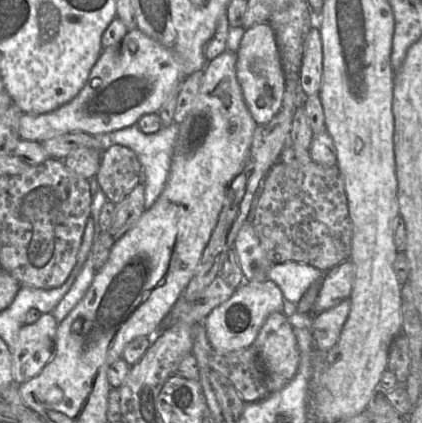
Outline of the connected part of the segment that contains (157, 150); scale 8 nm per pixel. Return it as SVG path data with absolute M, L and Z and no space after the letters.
M173 122L167 127L162 126L157 132L153 134L143 133L135 124L116 131L112 131L105 136L105 142L107 144L117 144L128 147L136 154L137 159L142 166L142 182L145 186L145 210L151 208L166 185L178 133L179 124Z

